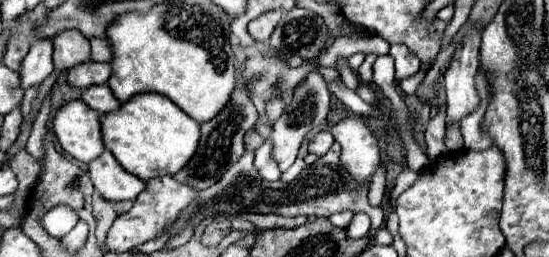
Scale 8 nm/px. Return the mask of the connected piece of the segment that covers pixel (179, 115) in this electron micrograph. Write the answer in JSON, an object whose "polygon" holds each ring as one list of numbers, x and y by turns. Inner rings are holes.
{"polygon":[[137,94,121,104,117,112,109,112,101,116,101,132,103,132,103,144,107,150,113,152,117,162,131,174,139,176,141,180,149,180,153,176,161,174,175,174,179,172,195,154,199,144,199,124,187,116,179,106,175,106,169,98,163,94]]}

